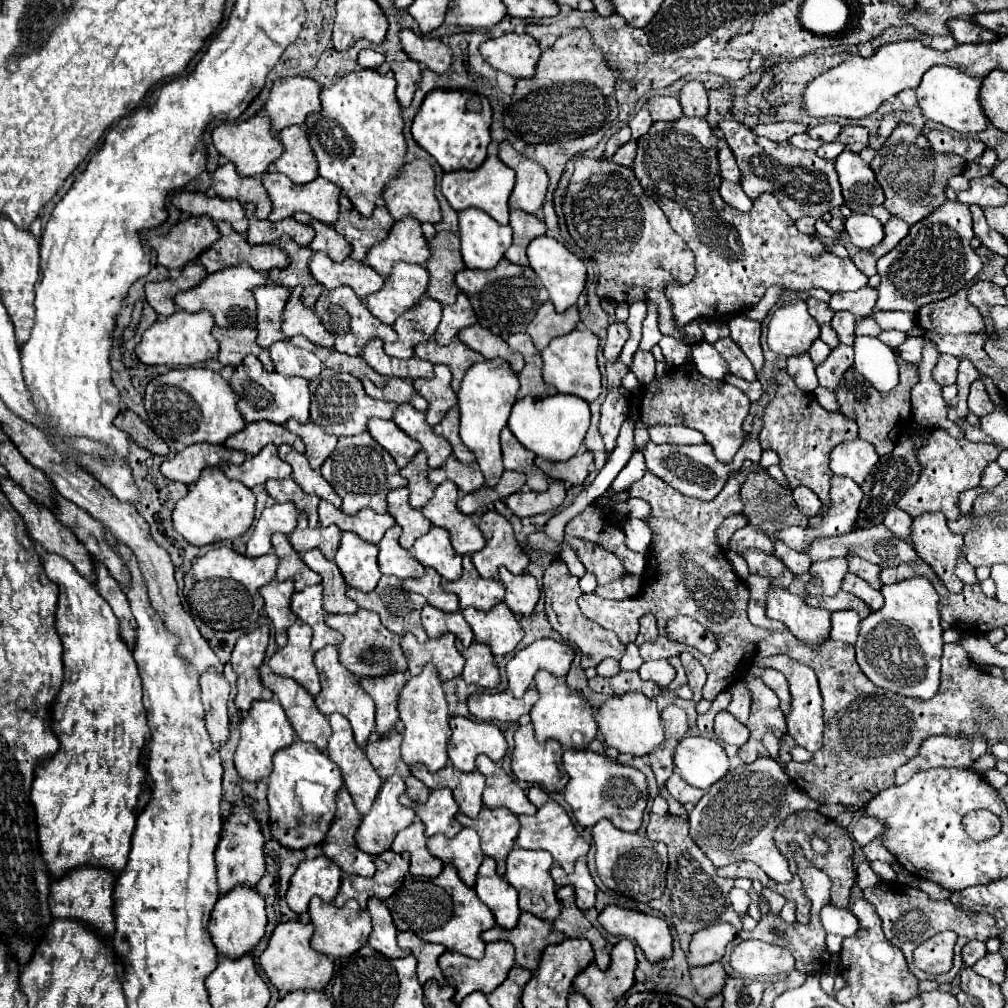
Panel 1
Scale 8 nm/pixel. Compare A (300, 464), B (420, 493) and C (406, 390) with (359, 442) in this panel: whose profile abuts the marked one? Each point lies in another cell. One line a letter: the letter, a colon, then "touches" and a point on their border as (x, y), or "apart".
A: touches (332, 488)
B: touches (403, 477)
C: apart

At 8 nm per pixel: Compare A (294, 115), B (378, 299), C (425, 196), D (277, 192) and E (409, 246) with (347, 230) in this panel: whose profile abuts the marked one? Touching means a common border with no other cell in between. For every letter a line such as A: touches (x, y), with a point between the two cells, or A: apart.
A: apart
B: apart
C: touches (389, 213)
D: touches (338, 208)
E: touches (378, 240)

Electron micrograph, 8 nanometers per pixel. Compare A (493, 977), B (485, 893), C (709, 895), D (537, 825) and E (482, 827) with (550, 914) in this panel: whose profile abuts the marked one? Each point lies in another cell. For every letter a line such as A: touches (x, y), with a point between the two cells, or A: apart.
A: apart
B: touches (516, 890)
C: apart
D: touches (537, 849)
E: touches (506, 859)

